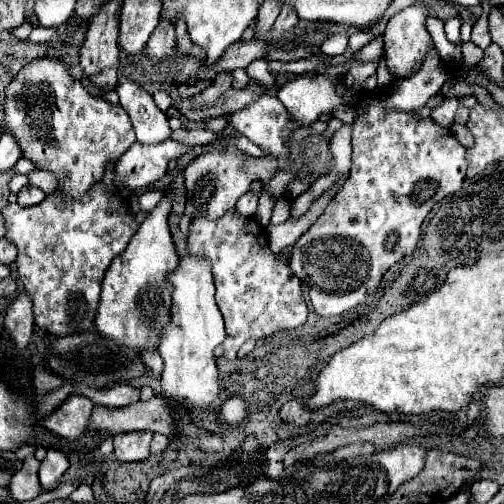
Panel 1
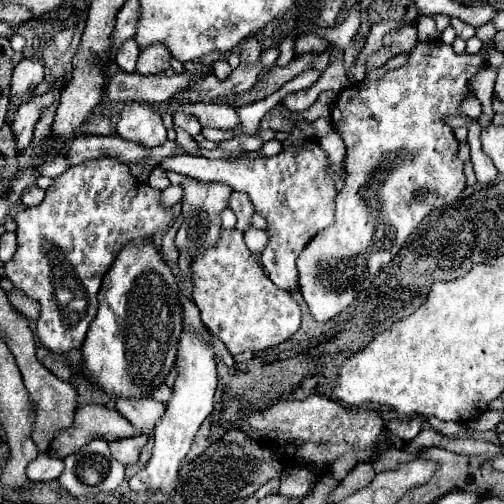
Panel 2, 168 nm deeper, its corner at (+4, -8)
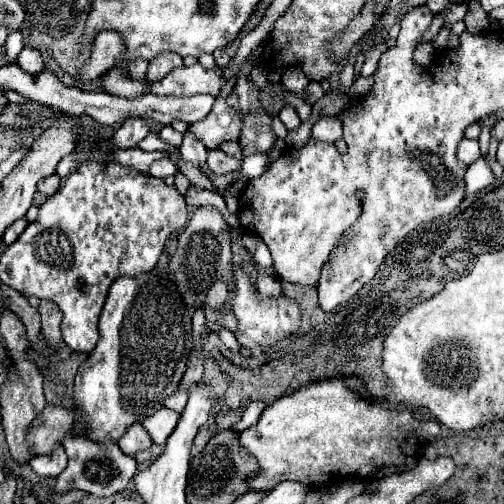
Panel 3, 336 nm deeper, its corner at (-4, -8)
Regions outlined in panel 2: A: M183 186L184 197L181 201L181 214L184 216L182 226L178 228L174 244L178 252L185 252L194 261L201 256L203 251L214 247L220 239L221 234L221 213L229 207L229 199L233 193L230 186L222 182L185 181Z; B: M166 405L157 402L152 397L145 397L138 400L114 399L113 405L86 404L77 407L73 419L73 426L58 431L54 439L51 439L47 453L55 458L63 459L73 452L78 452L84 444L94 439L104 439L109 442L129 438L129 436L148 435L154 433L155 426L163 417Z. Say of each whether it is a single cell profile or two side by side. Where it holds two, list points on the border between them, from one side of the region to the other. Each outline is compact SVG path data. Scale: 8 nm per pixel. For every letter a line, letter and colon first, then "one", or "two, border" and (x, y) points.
A: one
B: two, border (113, 404), (114, 408), (139, 434)

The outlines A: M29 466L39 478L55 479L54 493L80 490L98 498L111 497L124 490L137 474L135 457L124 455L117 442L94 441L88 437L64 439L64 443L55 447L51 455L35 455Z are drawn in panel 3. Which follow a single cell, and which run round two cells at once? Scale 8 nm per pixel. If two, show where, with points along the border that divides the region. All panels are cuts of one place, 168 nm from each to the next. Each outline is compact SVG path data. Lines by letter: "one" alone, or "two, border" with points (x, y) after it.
A: two, border (62, 445), (66, 455), (66, 466), (55, 479)

